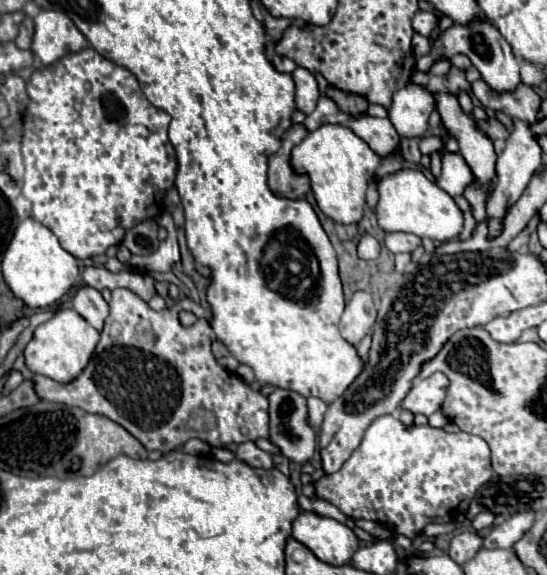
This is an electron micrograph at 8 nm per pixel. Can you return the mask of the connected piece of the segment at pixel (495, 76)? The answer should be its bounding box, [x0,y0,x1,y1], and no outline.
[415,19,519,91]

